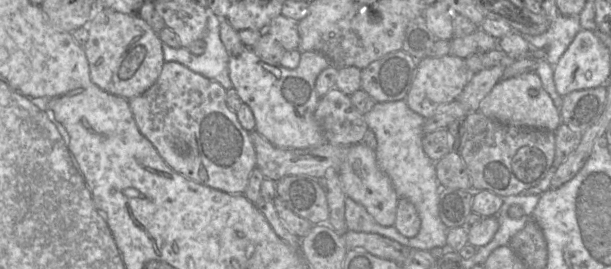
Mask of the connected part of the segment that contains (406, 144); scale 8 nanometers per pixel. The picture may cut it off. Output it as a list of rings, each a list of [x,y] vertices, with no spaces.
[[[405,100],[376,102],[365,116],[368,128],[377,139],[376,159],[379,168],[386,173],[399,198],[410,201],[416,208],[421,220],[419,233],[413,238],[401,235],[395,226],[384,227],[378,224],[365,207],[353,199],[345,199],[345,221],[348,230],[365,233],[376,233],[406,246],[409,249],[430,251],[433,248],[447,247],[448,228],[439,216],[440,183],[436,173],[436,163],[424,152],[424,119],[412,111]]]

